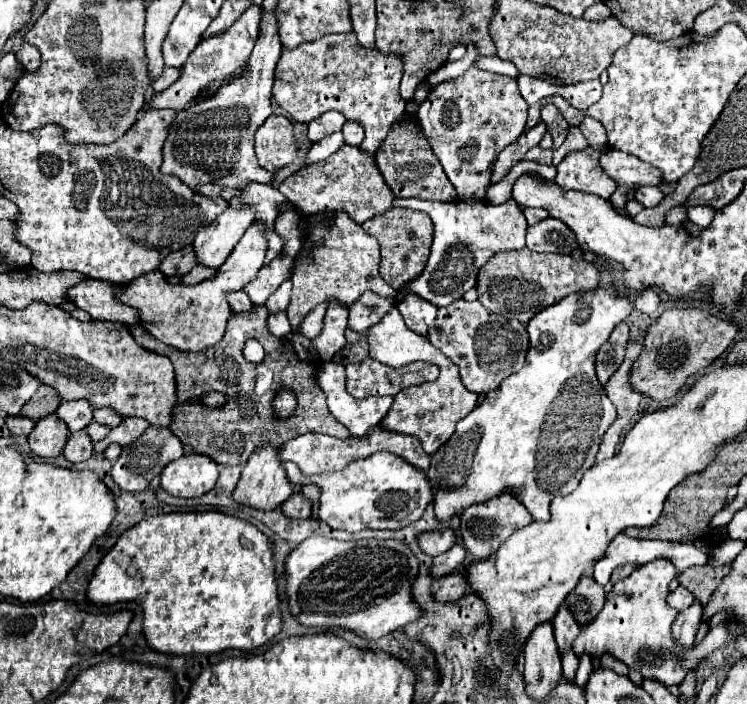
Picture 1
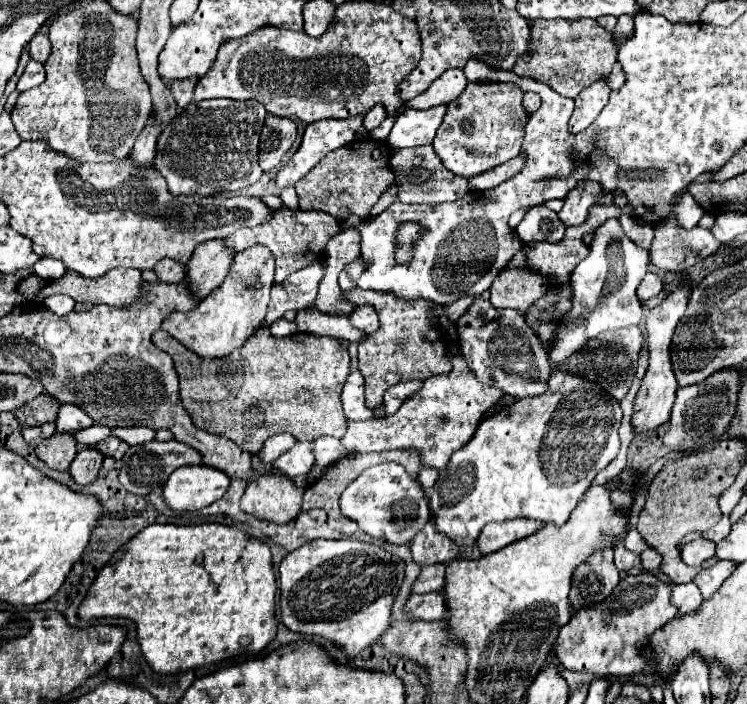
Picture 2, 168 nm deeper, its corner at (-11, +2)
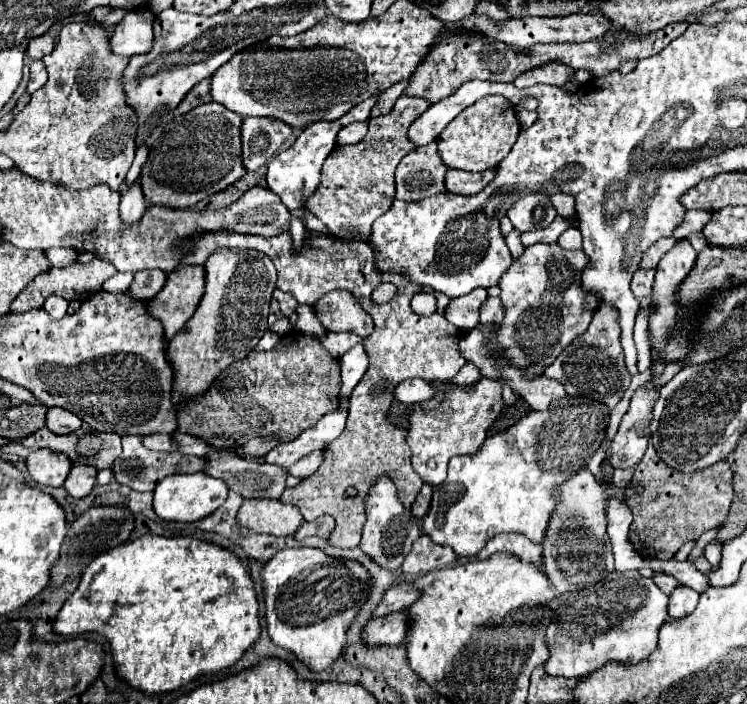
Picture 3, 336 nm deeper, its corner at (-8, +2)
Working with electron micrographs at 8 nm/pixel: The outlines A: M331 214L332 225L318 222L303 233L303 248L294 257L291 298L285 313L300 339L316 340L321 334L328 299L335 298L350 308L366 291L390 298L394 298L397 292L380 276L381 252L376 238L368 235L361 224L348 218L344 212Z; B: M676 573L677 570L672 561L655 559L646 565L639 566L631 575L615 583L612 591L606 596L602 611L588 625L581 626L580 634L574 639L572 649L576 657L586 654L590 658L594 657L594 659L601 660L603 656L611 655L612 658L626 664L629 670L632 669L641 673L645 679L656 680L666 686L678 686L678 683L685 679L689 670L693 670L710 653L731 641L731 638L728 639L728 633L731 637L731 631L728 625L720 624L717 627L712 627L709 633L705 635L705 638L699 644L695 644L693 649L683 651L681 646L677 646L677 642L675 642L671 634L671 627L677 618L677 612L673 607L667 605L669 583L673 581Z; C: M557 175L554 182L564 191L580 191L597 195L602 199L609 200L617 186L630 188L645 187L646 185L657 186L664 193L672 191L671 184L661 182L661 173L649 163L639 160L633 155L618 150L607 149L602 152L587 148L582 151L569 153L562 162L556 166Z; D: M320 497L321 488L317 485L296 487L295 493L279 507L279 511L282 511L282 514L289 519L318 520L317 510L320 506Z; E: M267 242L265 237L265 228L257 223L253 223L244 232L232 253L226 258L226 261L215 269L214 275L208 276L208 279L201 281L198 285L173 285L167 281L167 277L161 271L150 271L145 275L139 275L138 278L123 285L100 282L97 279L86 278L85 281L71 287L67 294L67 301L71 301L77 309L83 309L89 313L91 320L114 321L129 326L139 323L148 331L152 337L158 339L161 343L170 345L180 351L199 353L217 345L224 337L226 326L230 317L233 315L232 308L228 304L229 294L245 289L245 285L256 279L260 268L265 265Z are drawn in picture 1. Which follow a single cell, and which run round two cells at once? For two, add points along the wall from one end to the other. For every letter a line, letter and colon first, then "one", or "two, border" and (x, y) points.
A: two, border (325, 304), (318, 304), (295, 330)
B: one
C: two, border (601, 152), (598, 162), (601, 168), (617, 185)
D: two, border (296, 491), (311, 504), (310, 517)
E: two, border (113, 284), (117, 297), (121, 301), (130, 304), (137, 311), (139, 322)

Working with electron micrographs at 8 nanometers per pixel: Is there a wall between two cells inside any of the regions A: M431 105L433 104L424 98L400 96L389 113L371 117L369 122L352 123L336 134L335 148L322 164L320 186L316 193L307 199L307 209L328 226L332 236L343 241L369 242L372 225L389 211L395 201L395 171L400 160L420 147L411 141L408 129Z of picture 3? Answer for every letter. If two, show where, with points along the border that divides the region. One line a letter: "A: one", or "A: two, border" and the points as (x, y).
A: two, border (369, 122), (366, 133), (356, 144), (335, 148)

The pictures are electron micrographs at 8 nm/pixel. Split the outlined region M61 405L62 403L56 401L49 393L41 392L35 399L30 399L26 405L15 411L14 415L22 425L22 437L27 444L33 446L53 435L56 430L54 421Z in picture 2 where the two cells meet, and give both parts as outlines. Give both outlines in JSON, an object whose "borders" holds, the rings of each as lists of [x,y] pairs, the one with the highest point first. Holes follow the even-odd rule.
{"borders":[[[[41,392],[35,399],[27,401],[14,415],[22,426],[38,426],[51,423],[57,419],[62,403],[56,401],[49,393]]],[[[51,422],[38,426],[22,426],[21,433],[25,442],[33,446],[35,443],[38,443],[47,437],[51,437],[55,430],[56,426],[54,426],[54,422]]]]}

